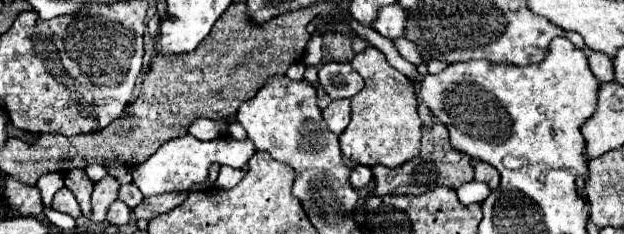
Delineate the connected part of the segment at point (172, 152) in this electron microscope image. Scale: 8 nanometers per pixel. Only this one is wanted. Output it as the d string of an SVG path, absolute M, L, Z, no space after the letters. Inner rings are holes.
M185 135L185 137L179 137L179 139L167 141L147 161L135 165L133 167L133 183L139 187L143 197L163 195L163 193L171 193L171 191L187 193L195 185L203 185L209 179L207 169L209 169L211 163L241 169L255 155L255 151L257 149L253 147L253 143L249 139L247 141L235 141L229 135L225 135L225 137L219 137L215 141L199 141L191 135Z

